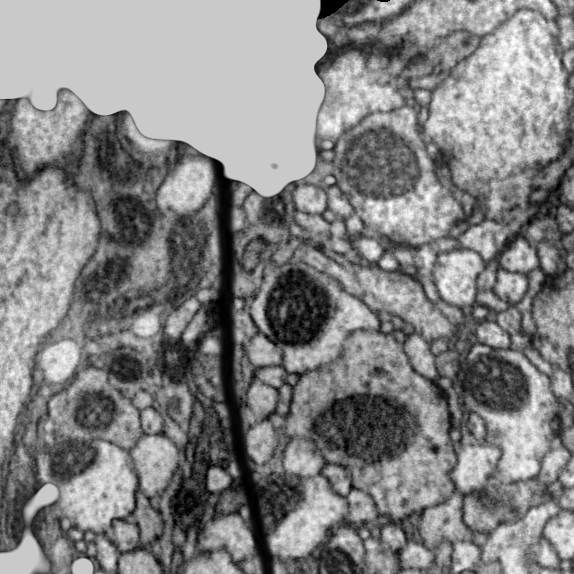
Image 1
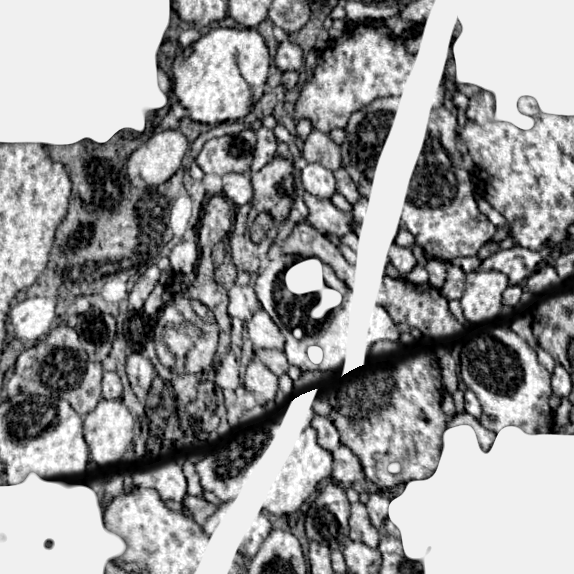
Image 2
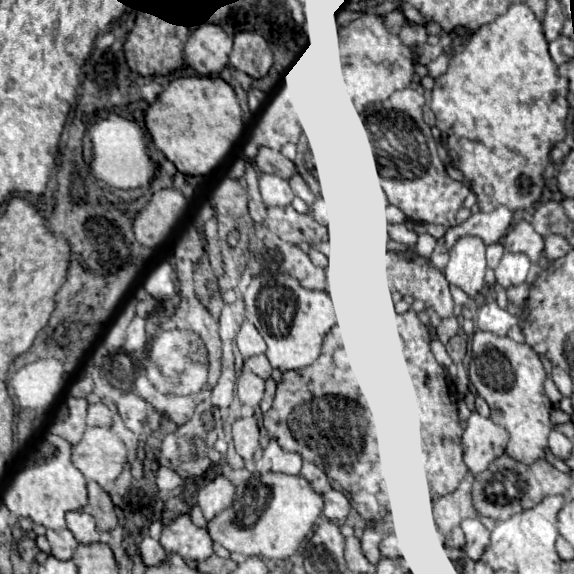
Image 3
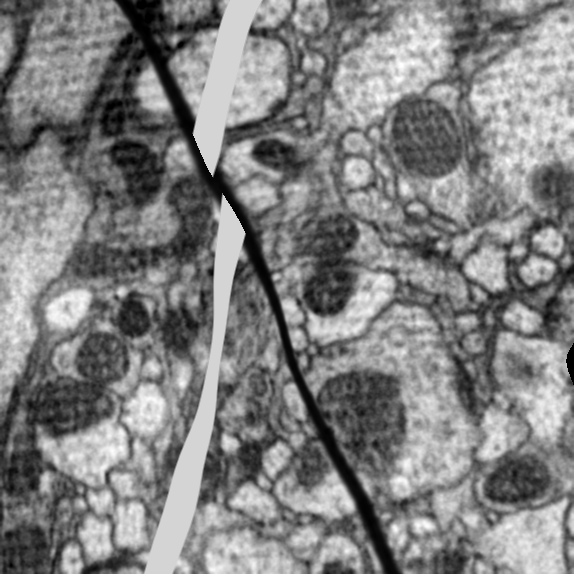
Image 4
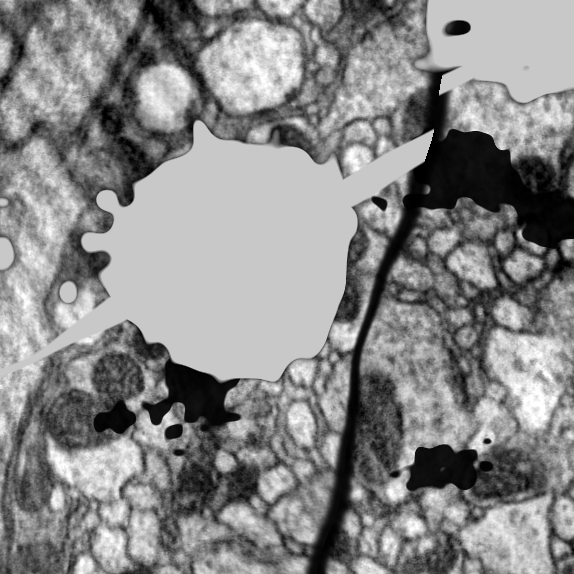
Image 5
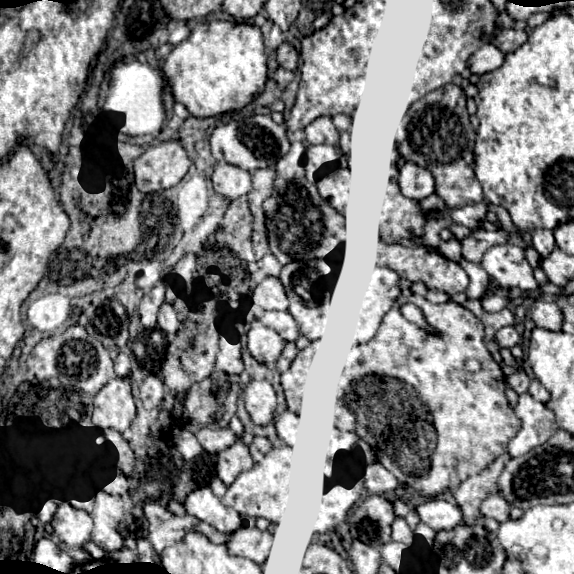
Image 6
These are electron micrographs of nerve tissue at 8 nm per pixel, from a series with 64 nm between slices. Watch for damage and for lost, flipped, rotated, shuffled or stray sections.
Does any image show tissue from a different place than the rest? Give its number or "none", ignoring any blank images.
none

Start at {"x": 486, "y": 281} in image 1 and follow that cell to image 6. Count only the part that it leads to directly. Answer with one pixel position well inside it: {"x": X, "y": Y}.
{"x": 543, "y": 239}

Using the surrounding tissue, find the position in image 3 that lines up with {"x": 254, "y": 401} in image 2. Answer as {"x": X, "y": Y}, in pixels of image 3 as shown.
{"x": 247, "y": 410}

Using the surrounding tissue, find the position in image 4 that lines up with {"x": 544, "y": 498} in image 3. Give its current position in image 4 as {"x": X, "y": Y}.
{"x": 555, "y": 495}

